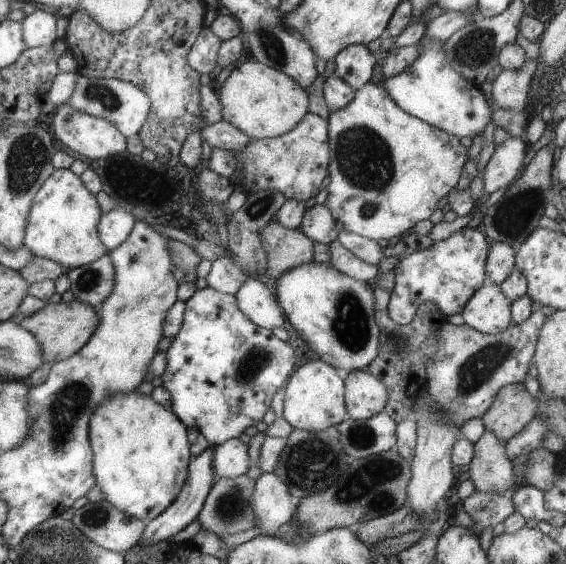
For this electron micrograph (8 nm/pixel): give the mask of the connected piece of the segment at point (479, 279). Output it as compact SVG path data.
M471 226L399 260L392 270L395 286L388 302L390 319L395 324L406 325L412 322L418 308L426 302L434 302L434 306L438 306L438 312L444 314L447 319L462 313L472 294L484 285L489 248L490 240L482 230L478 226Z

